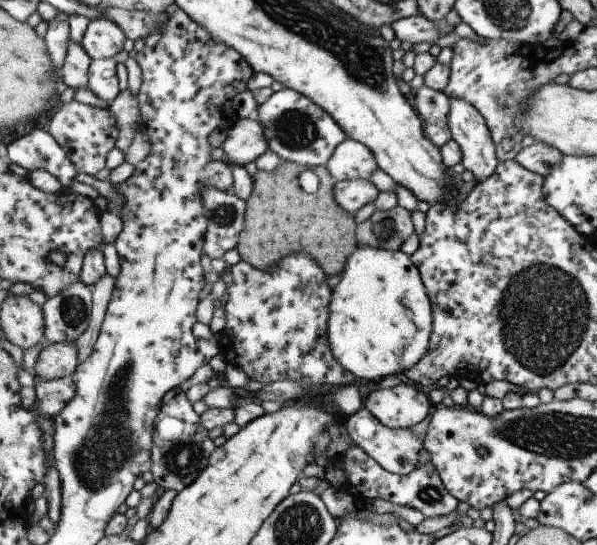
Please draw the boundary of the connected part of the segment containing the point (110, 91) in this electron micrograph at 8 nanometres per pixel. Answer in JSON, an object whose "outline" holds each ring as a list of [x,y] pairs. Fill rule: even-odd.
{"outline":[[[113,58],[101,59],[94,60],[91,67],[89,88],[105,101],[115,100],[122,95],[117,64]]]}

